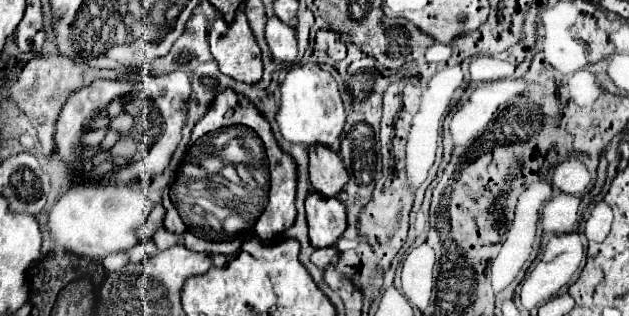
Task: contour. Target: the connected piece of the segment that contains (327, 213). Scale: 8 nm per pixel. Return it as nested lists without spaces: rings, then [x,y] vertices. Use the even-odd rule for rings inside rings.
[[[311,192],[305,200],[309,240],[313,248],[333,246],[347,228],[345,204],[339,198],[321,196],[321,192]]]

